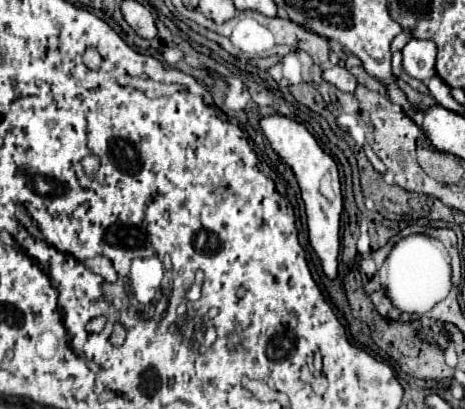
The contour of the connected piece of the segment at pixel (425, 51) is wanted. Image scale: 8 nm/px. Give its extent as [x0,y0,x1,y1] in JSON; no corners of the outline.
[403,40,437,80]

